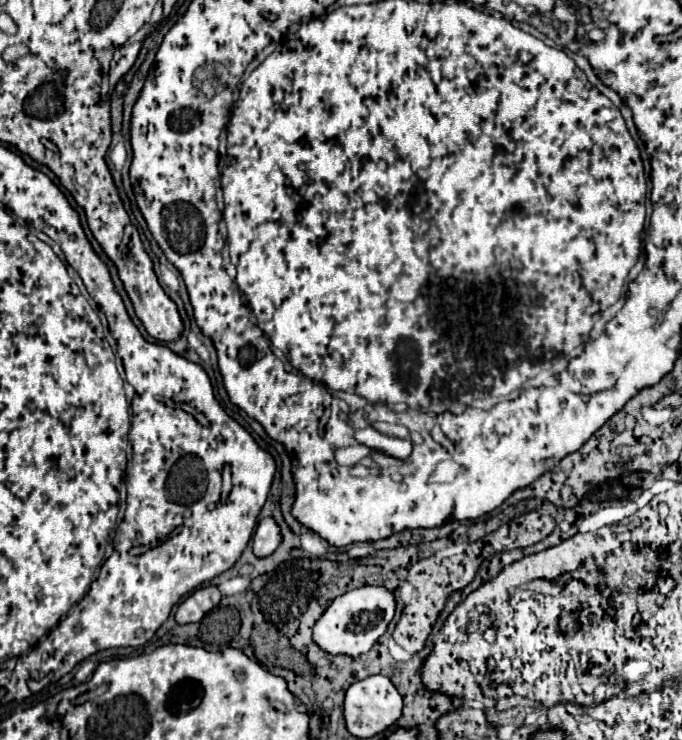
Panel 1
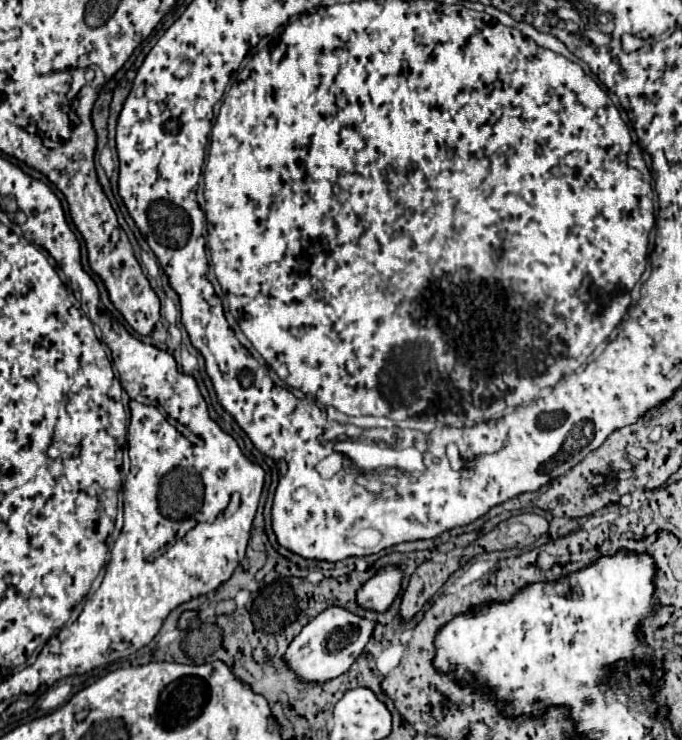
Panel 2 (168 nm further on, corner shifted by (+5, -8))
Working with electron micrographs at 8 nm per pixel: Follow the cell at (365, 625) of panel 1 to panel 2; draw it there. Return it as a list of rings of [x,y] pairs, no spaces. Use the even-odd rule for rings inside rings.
[[[329,607],[323,613],[319,613],[313,621],[309,621],[301,629],[301,633],[289,643],[283,661],[295,673],[297,681],[321,685],[329,679],[343,675],[355,663],[355,659],[361,655],[363,647],[367,645],[373,629],[375,629],[373,621],[349,613],[343,607]]]

